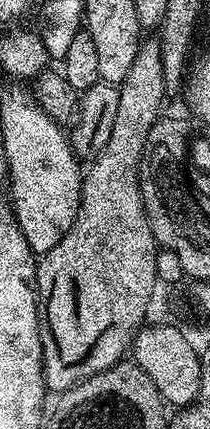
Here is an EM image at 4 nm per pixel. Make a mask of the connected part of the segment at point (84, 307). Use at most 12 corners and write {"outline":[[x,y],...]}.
{"outline":[[157,38],[119,85],[76,219],[36,261],[58,395],[131,352],[159,284],[138,182]]}

